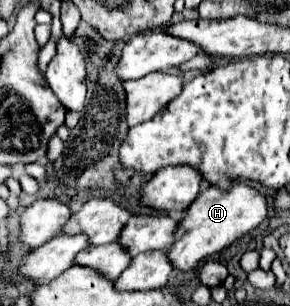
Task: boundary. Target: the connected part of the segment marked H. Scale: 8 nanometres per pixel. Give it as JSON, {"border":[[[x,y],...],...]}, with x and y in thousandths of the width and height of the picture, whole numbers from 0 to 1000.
{"border":[[[797,592],[790,618],[755,618],[728,605],[686,631],[666,670],[645,676],[603,761],[603,794],[576,820],[576,833],[603,879],[659,886],[686,859],[728,846],[741,827],[755,827],[762,814],[790,807],[817,781],[872,755],[914,716],[921,716],[921,650],[886,618],[831,592]]]}

